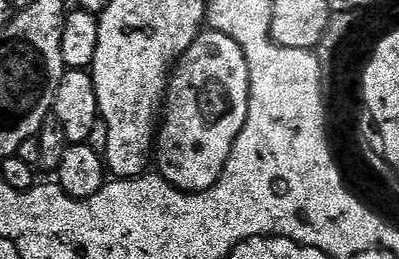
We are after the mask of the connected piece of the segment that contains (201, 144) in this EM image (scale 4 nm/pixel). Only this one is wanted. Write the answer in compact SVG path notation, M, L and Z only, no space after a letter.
M207 29L199 34L182 53L168 78L164 99L164 117L156 134L157 173L178 190L205 192L211 190L222 177L230 159L234 141L246 123L250 103L250 73L244 52L232 36L218 30Z

